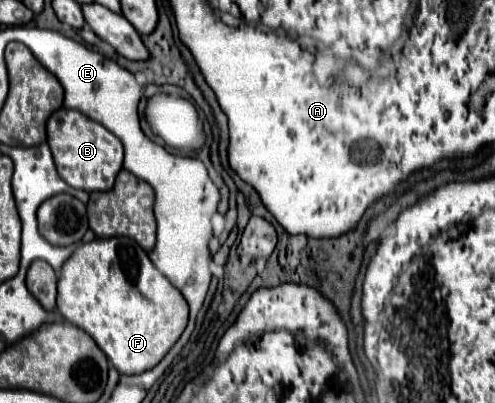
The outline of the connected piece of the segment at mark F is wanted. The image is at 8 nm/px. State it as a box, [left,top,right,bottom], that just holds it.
[57,237,189,375]

